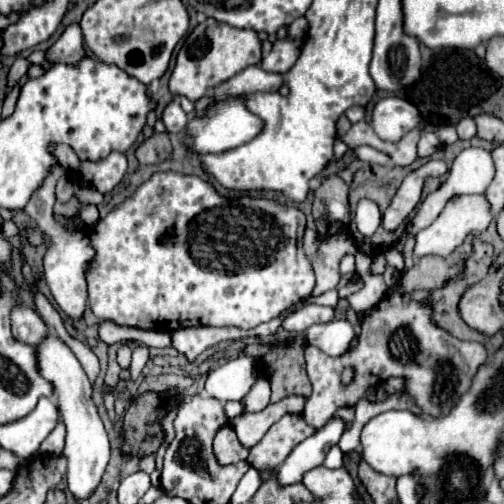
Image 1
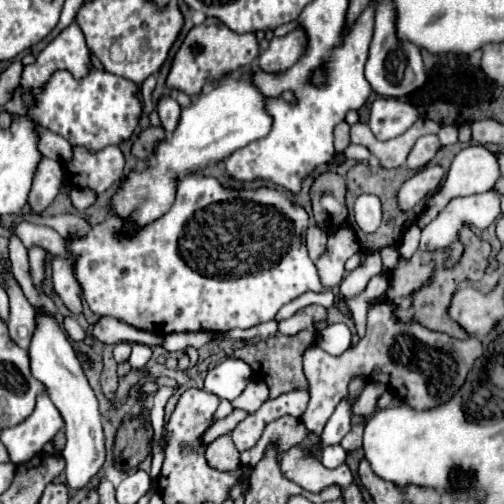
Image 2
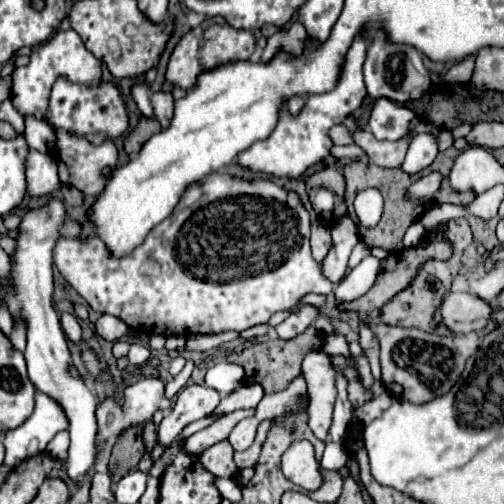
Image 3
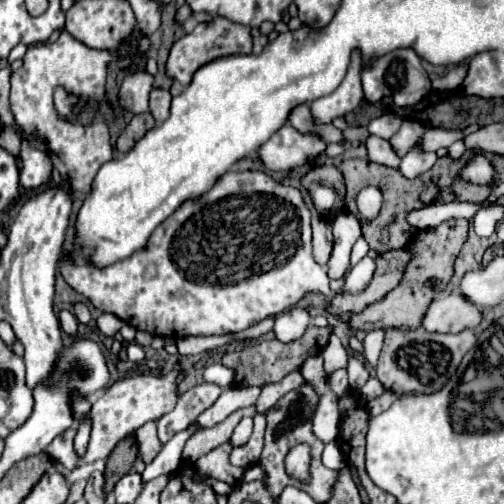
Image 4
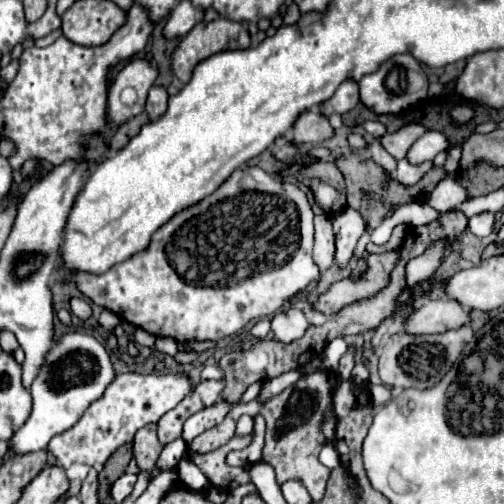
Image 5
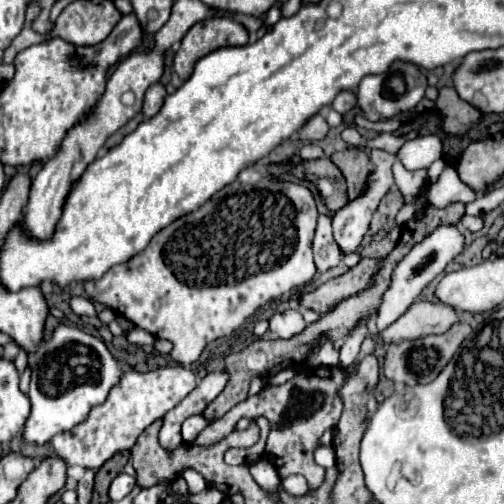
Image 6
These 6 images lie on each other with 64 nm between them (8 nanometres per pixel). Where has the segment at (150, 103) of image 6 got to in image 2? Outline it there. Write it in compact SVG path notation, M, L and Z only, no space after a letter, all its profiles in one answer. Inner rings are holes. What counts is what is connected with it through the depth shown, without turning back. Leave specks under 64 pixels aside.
M162 96L158 100L156 110L158 110L158 116L160 116L162 128L166 130L166 134L172 134L176 124L178 124L178 118L180 118L180 104L172 96Z

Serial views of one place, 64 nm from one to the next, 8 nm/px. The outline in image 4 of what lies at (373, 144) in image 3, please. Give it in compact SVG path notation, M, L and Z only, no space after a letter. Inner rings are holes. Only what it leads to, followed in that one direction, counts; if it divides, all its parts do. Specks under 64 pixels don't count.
M370 136L366 140L366 150L368 150L368 158L376 164L390 166L390 168L398 168L398 164L400 164L400 158L394 154L388 140L382 140L378 136Z

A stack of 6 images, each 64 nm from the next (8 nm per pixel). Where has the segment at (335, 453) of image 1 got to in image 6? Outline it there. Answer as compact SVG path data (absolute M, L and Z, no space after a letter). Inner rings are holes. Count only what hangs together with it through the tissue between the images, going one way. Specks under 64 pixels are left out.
M320 446L320 448L316 448L314 450L314 460L316 460L316 464L318 466L322 466L322 468L330 468L330 466L334 466L336 464L336 456L334 456L334 452L332 452L332 446Z

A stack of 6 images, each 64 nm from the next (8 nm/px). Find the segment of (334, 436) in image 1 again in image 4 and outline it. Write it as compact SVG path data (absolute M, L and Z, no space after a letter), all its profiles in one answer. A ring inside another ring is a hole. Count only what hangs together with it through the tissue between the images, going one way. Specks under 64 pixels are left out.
M340 368L340 370L336 370L334 374L330 374L330 386L332 386L332 390L338 394L338 396L342 396L350 386L348 386L348 370L346 368Z

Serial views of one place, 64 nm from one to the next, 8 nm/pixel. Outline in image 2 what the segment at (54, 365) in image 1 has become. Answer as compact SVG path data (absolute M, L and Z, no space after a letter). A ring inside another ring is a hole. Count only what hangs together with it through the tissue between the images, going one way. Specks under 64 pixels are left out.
M36 310L36 330L32 334L32 342L28 348L30 356L30 370L32 376L44 384L46 394L54 402L54 406L60 410L64 422L66 422L66 448L62 452L66 460L66 478L68 486L72 488L84 488L92 476L98 474L98 470L104 464L104 432L102 432L102 416L98 410L98 400L86 380L86 374L68 342L66 332L62 330L60 322L50 316L48 312Z

